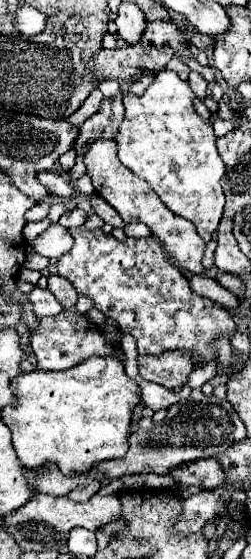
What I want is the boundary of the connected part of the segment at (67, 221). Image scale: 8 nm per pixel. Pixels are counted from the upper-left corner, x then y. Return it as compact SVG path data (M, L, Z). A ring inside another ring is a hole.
M75 208L75 210L65 212L65 214L59 218L59 224L65 226L65 228L75 228L75 226L83 226L85 220L87 220L87 214L85 214L83 210Z

